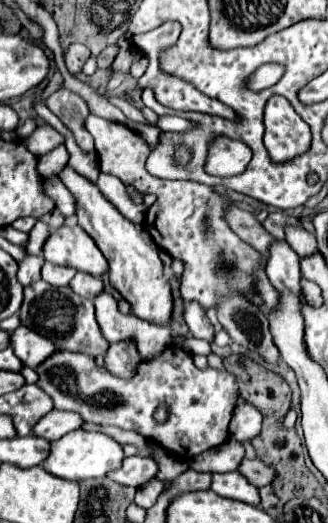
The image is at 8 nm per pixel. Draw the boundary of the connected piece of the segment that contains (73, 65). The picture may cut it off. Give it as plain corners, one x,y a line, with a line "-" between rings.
73,43
64,54
66,66
73,76
81,72
85,62
91,57
90,50
82,44

